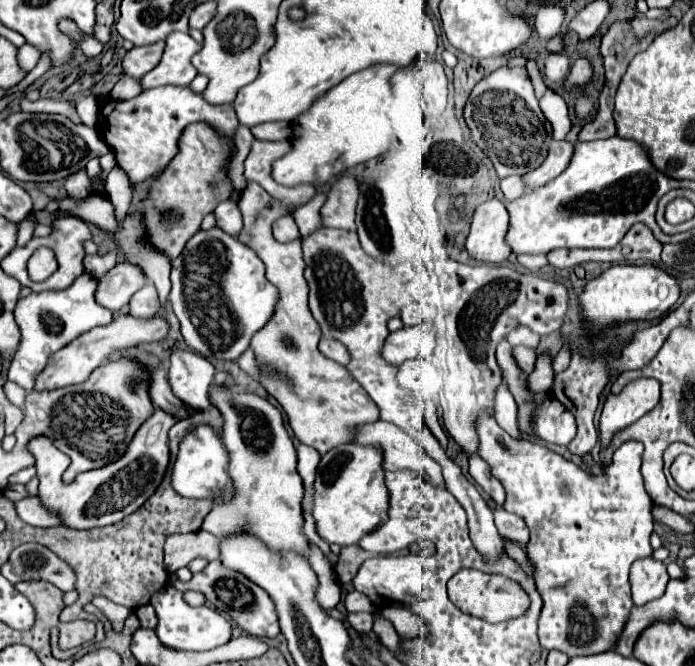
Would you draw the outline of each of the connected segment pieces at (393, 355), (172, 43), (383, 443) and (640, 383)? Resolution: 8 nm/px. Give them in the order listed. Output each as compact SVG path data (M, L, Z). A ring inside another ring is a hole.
M417 325L403 327L401 331L391 333L381 353L389 363L401 365L407 359L415 357L429 359L433 351L435 351L435 331L429 325Z
M181 31L169 35L165 43L167 47L161 63L141 79L143 89L161 85L189 85L197 75L191 57L201 51L201 43L197 43L189 33Z
M377 421L361 427L355 443L381 447L385 457L383 467L387 471L417 471L429 485L445 487L439 463L429 459L429 455L421 451L421 445L417 445L405 431L393 427L393 423Z
M649 377L635 379L627 383L621 389L621 395L607 395L607 401L603 405L599 429L601 429L601 445L609 445L609 439L613 437L615 431L635 423L639 417L643 417L647 411L651 411L657 401L657 381ZM643 399L645 399L645 409L643 409Z

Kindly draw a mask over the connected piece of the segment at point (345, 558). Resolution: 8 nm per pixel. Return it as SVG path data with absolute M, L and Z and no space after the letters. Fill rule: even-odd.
M357 545L343 547L341 553L339 553L339 561L337 561L337 565L335 565L335 573L337 573L339 581L341 581L343 585L349 583L349 581L355 577L357 569L361 567L361 563L363 563L365 559L369 559L369 557L371 557L371 555L369 555L367 551L361 551L361 547L357 547Z

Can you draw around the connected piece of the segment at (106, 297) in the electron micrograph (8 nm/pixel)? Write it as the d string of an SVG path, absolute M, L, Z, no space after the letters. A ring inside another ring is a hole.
M121 261L105 277L99 279L97 301L101 305L109 307L111 311L119 311L119 309L127 307L133 293L139 291L145 283L147 283L147 279L145 279L145 273L141 271L141 267Z

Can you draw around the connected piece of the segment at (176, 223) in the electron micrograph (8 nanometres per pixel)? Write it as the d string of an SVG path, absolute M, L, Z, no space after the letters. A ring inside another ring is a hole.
M193 123L185 127L179 139L179 153L153 181L149 199L139 205L145 217L145 225L151 231L153 245L165 251L171 259L181 255L185 243L199 231L203 217L215 211L221 201L231 197L233 183L229 179L229 163L233 161L233 155L233 141L215 131L211 125Z

